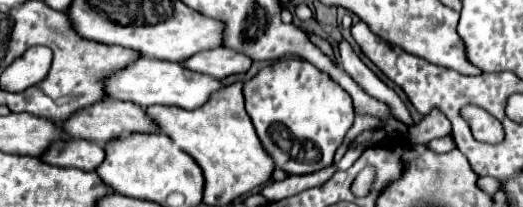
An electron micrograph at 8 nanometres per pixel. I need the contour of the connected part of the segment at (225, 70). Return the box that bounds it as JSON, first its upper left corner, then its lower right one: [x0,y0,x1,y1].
[183,46,253,78]

